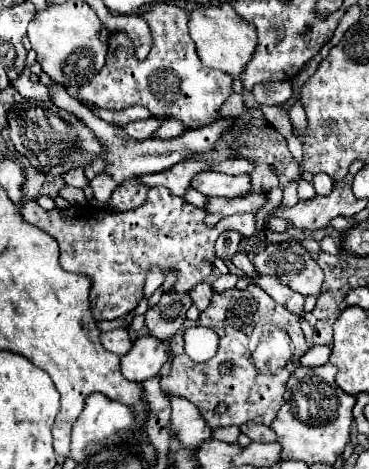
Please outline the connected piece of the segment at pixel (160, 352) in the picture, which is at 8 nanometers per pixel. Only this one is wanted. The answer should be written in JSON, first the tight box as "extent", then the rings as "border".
{"extent":[122,335,168,381],"border":[[[142,335],[134,341],[128,355],[122,357],[122,375],[130,381],[146,381],[160,373],[162,365],[168,361],[166,343],[156,337]]]}

